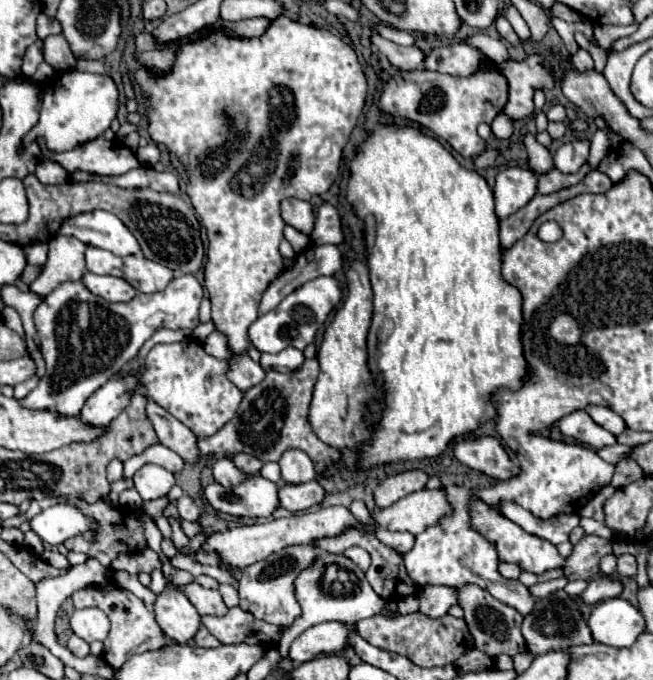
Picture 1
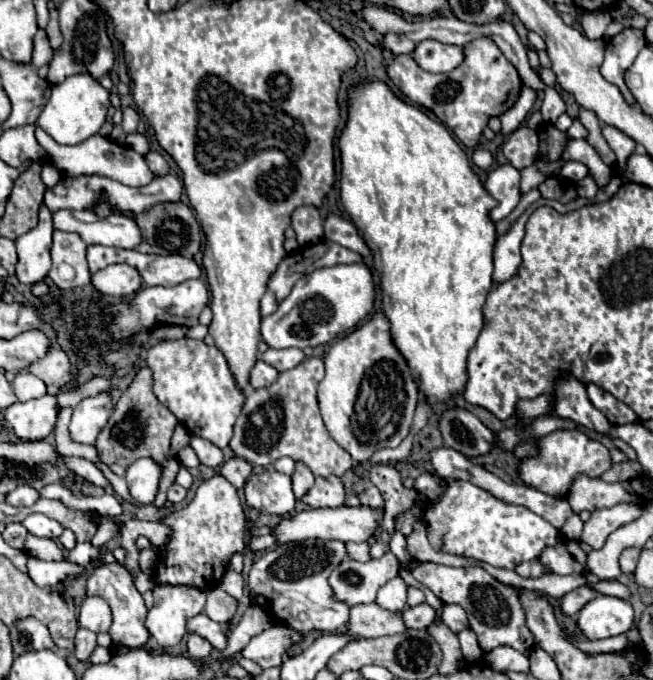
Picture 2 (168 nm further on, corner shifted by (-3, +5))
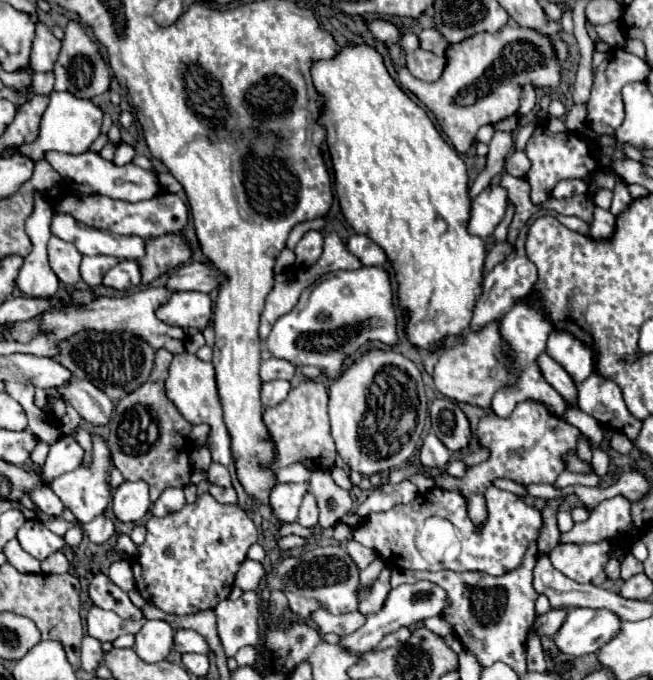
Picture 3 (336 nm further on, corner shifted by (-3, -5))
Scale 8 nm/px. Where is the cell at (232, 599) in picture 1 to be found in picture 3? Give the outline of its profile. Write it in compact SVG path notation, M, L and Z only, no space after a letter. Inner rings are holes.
M246 558L240 564L240 570L236 574L236 586L242 588L244 592L256 590L256 588L260 588L260 584L264 582L264 578L266 578L264 566L260 562L256 562L256 560L248 560Z

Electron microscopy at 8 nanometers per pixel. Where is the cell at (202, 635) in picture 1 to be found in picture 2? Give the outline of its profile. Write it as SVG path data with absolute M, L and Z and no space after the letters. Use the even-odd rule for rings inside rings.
M198 634L188 636L188 656L190 658L208 658L214 652L212 644L206 638L200 638Z

